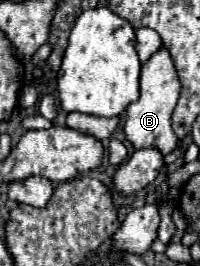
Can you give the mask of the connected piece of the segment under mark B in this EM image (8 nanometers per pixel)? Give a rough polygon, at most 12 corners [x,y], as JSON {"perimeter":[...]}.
{"perimeter":[[166,47],[144,65],[124,133],[168,155],[180,79]]}

